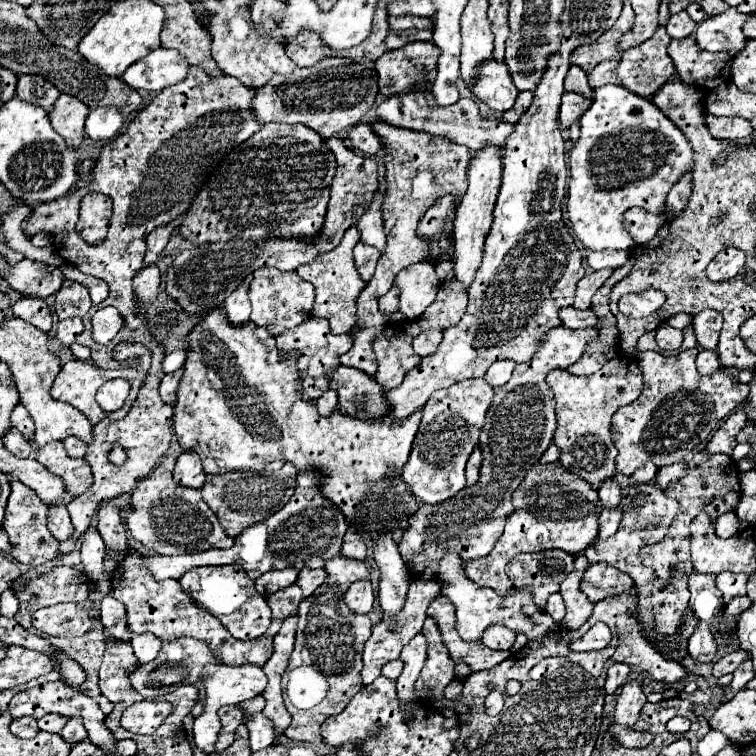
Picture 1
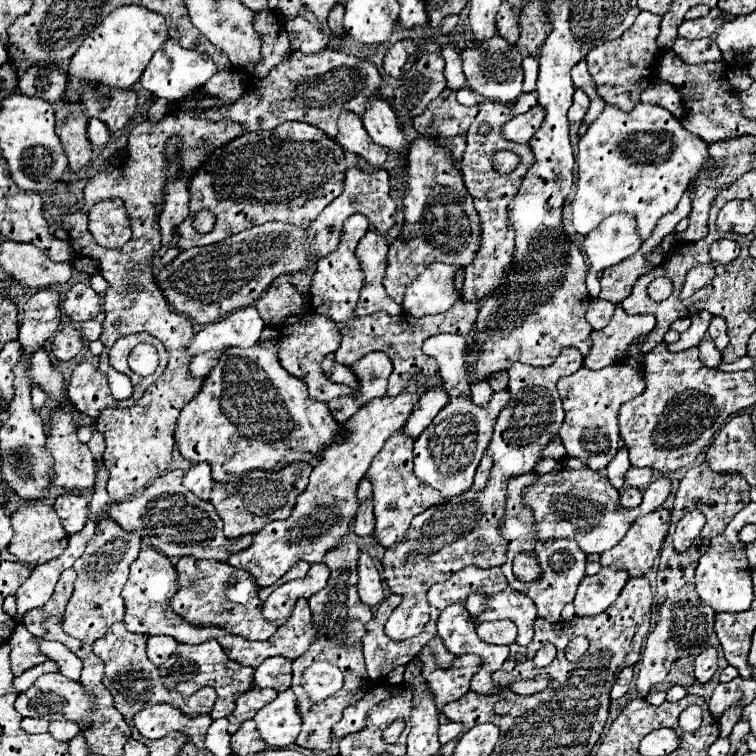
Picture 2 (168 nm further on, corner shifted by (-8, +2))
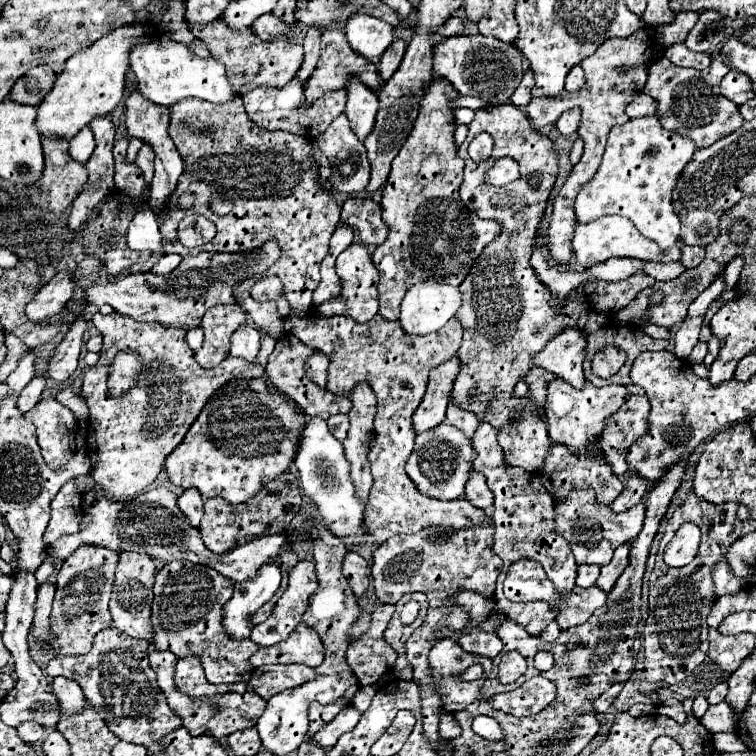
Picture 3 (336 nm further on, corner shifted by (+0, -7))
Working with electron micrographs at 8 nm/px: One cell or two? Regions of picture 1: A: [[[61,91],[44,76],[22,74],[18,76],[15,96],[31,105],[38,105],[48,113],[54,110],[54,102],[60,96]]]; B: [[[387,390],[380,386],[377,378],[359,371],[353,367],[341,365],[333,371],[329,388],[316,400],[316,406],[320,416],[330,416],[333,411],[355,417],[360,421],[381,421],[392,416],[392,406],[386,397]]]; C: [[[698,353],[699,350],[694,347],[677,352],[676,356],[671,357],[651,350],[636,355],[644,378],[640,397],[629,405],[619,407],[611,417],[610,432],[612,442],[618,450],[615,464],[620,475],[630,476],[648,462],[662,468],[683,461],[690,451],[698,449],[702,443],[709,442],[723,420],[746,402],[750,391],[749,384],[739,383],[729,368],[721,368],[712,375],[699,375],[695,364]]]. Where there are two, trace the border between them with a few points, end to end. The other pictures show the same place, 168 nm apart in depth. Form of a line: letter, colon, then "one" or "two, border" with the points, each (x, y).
A: one
B: two, border (329, 388), (332, 387), (337, 394), (338, 409)
C: one

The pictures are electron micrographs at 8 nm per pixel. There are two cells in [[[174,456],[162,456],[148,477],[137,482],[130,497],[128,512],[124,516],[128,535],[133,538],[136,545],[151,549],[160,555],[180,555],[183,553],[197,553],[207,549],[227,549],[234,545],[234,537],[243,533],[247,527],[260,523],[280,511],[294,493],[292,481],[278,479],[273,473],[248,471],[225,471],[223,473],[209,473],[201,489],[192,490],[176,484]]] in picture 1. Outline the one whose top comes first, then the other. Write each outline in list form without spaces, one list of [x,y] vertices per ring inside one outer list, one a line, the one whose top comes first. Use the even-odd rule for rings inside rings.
[[[162,456],[152,473],[137,482],[130,497],[130,510],[124,516],[128,535],[136,545],[168,556],[232,547],[234,539],[228,536],[214,512],[202,499],[201,489],[192,490],[176,484],[173,474],[175,462],[174,456]]]
[[[225,471],[209,474],[201,488],[202,499],[214,512],[224,531],[232,538],[243,533],[247,527],[260,523],[280,511],[295,491],[292,481],[288,483],[284,479],[278,479],[273,473]]]

